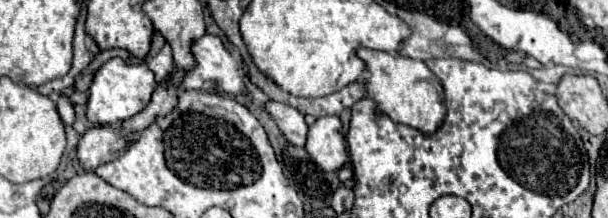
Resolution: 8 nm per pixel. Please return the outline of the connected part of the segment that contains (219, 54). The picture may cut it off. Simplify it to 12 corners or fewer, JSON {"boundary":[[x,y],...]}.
{"boundary":[[217,36],[191,44],[181,90],[247,92],[243,64]]}

